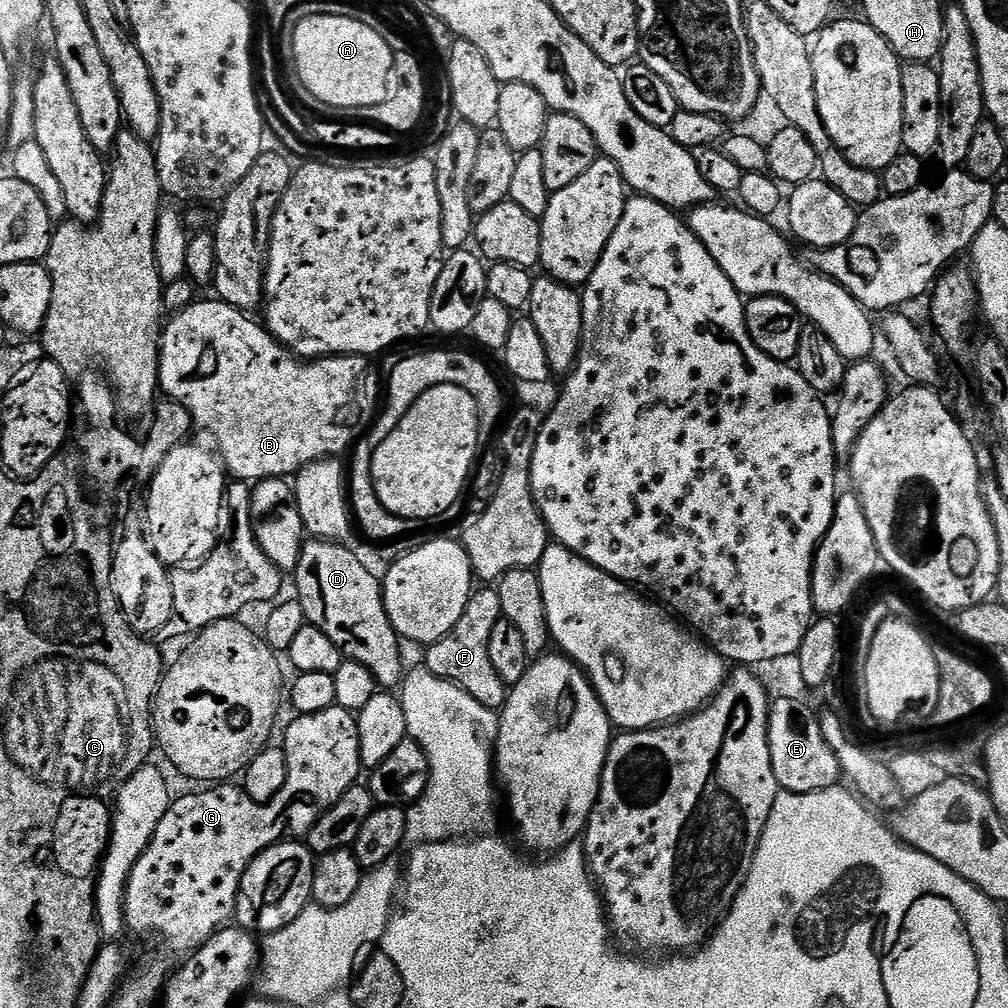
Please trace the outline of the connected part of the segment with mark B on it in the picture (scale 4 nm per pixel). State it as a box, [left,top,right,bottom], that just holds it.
[160,299,369,481]

